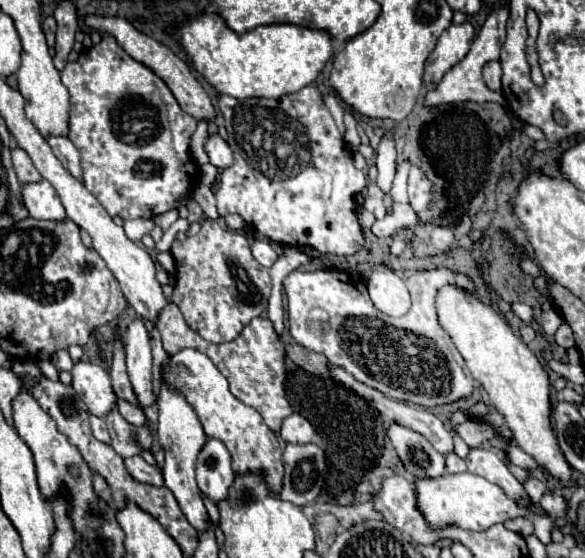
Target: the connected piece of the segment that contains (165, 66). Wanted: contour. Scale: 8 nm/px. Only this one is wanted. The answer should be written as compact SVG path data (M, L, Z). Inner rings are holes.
M88 16L88 18L86 18L86 24L88 24L90 28L100 30L100 32L112 34L112 36L120 42L120 46L124 46L124 50L128 50L128 54L132 54L132 58L136 58L138 62L144 62L150 70L154 70L154 72L166 82L166 86L172 90L174 98L178 100L178 104L180 104L180 108L182 108L184 112L188 112L188 114L194 116L196 120L206 120L206 122L212 122L212 120L216 118L216 110L214 110L212 100L210 100L208 92L204 90L202 82L196 80L196 76L194 76L194 72L190 70L190 66L188 66L184 60L180 60L168 46L164 46L164 44L152 40L150 36L138 32L138 30L136 30L130 22L126 22L124 18Z

